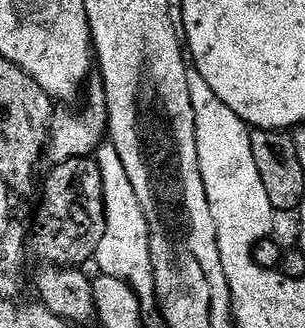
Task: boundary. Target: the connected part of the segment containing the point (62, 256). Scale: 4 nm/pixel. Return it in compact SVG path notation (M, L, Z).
M88 157L85 159L70 159L64 163L56 163L50 168L51 176L47 180L42 180L41 191L43 187L43 204L39 207L39 216L35 219L35 232L29 235L29 251L36 255L37 258L43 262L43 265L50 265L51 267L62 267L64 269L79 269L84 265L82 263L90 264L97 253L97 245L101 245L101 237L105 237L105 229L107 228L107 206L103 200L103 186L101 185L101 169L97 166L94 158Z

